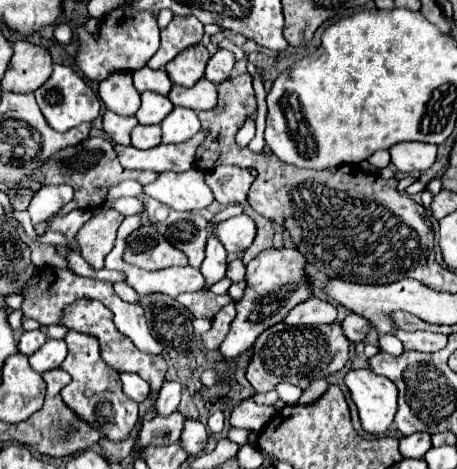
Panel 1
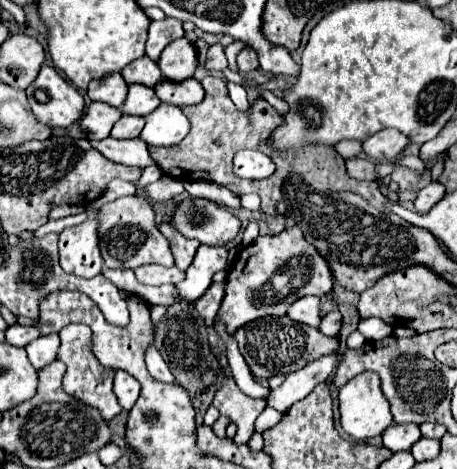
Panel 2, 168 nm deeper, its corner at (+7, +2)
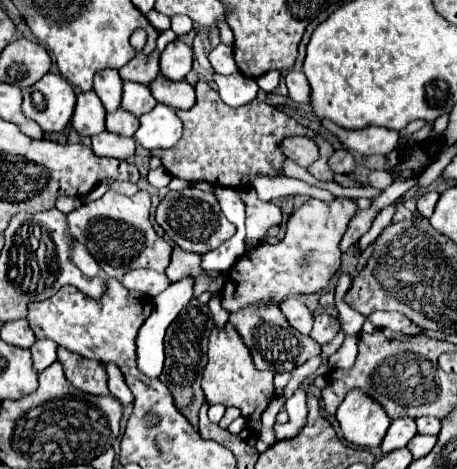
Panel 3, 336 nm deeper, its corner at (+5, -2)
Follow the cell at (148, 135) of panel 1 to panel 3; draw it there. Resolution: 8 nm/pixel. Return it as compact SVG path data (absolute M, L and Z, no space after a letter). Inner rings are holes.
M118 108L112 114L106 114L106 130L120 134L120 136L132 136L138 128L138 118L122 108Z

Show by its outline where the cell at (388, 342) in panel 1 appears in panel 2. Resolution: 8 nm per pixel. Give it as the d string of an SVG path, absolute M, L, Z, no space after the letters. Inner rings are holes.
M380 318L360 320L358 330L366 336L366 340L382 340L382 338L392 336L392 326L388 326L388 324L382 322Z

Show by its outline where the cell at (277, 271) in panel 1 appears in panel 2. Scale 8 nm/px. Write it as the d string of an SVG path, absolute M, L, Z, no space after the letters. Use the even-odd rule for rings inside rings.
M298 226L286 228L278 236L258 236L256 242L242 248L228 272L226 296L218 310L218 318L224 322L230 336L236 330L262 316L284 316L288 306L302 296L324 296L332 290L334 278L324 258L308 246ZM314 260L314 262L312 262ZM314 264L314 266L312 266ZM272 282L272 288L268 286Z

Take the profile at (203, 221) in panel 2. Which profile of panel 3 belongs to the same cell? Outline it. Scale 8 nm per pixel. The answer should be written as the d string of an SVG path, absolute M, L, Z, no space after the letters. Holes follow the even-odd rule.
M188 186L182 192L168 192L164 200L160 200L156 208L156 222L162 226L162 230L174 240L176 246L180 246L186 252L194 252L204 256L206 252L218 248L222 242L234 236L236 226L226 220L226 216L220 210L220 204L214 194L202 192L196 186Z

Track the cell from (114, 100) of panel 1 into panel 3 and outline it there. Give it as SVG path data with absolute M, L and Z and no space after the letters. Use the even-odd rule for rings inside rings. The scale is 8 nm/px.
M100 70L94 76L94 92L102 100L106 112L114 112L120 108L122 96L122 80L116 70Z

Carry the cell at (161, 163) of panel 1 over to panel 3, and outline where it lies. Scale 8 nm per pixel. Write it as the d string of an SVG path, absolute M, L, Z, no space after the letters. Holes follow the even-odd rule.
M104 130L102 134L90 136L90 140L92 140L92 150L96 156L128 160L134 154L134 140L126 136L118 136Z

